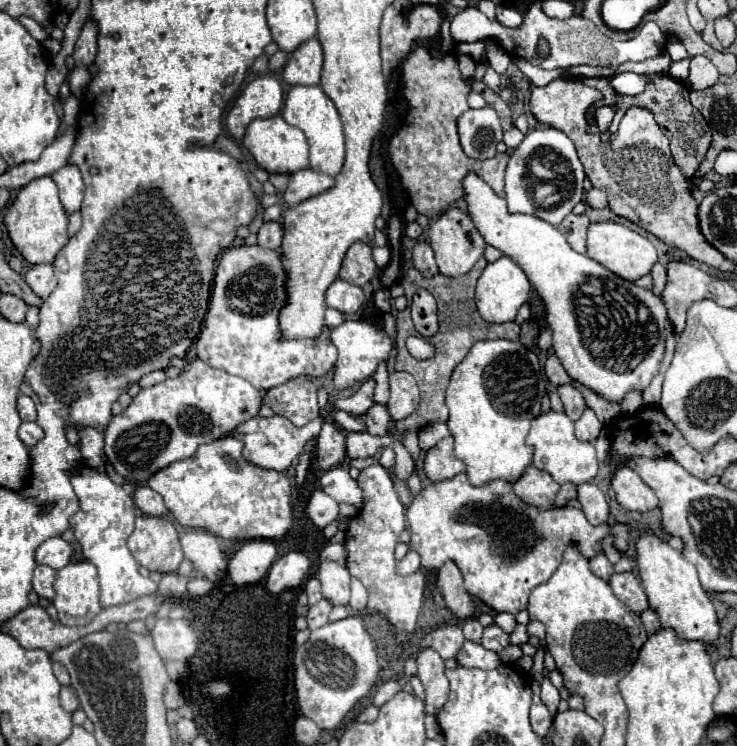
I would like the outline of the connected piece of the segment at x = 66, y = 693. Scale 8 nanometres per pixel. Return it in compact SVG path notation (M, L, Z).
M62 686L60 690L60 704L66 712L74 712L80 704L78 704L78 698L76 698L76 692L72 686Z

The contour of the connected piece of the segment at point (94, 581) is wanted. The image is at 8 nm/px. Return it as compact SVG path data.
M88 560L70 562L58 570L54 590L54 606L64 626L84 626L102 610L98 574Z

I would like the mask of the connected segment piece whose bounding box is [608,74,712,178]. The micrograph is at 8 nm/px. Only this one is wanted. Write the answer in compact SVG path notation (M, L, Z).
M654 76L654 84L648 86L642 94L638 96L624 96L620 98L618 102L618 110L616 110L616 116L608 128L608 134L612 134L616 128L618 128L618 122L622 118L622 114L626 112L628 106L644 106L648 108L658 126L662 128L662 132L670 138L670 150L672 150L672 156L678 164L678 168L684 172L686 178L694 178L700 162L704 160L708 148L710 148L710 142L712 142L712 132L710 132L710 126L706 124L704 116L690 104L690 90L686 84L670 78L670 76Z

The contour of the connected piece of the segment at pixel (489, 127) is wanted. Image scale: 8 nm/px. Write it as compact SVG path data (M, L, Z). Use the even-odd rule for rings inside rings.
M490 106L466 110L458 118L458 136L470 158L492 158L496 154L496 144L502 140L502 126L496 110Z

